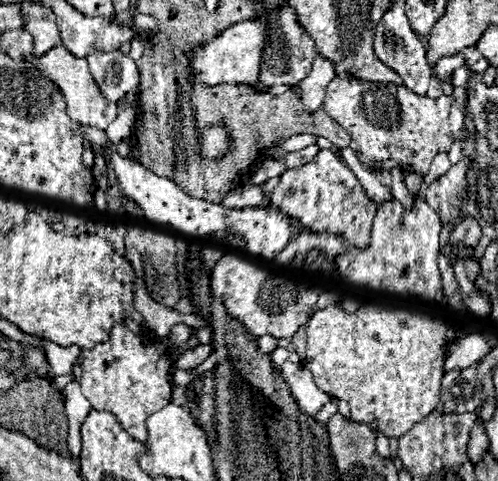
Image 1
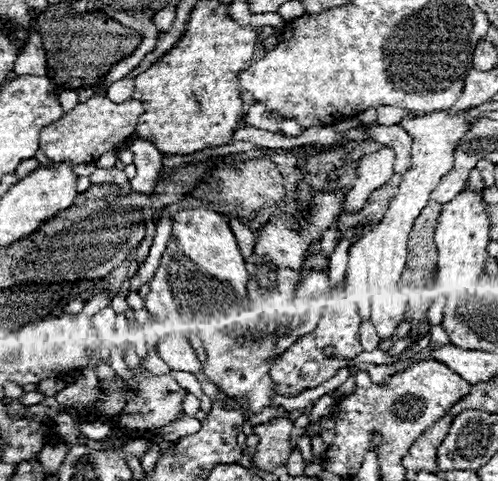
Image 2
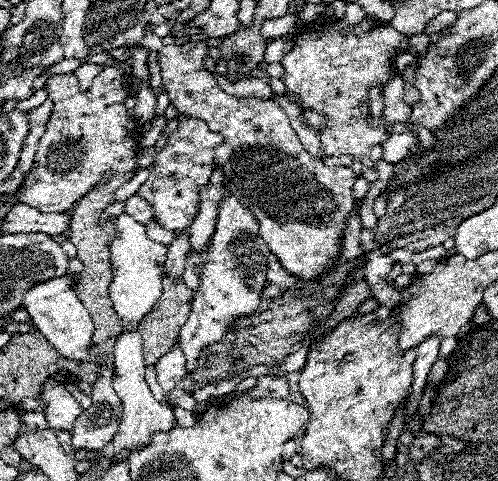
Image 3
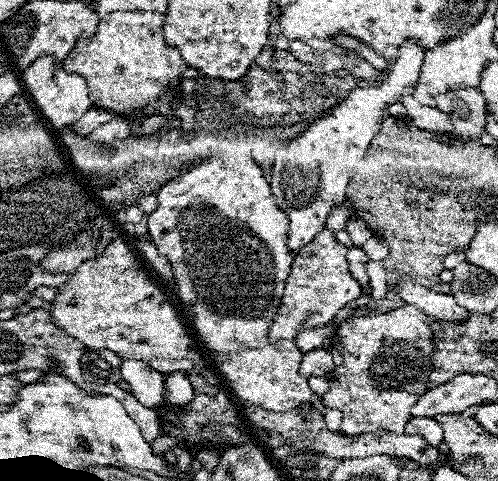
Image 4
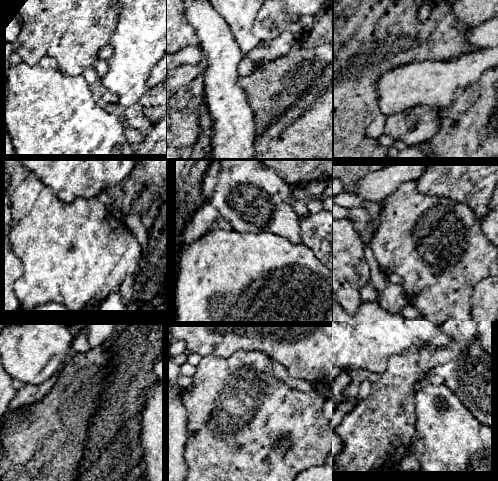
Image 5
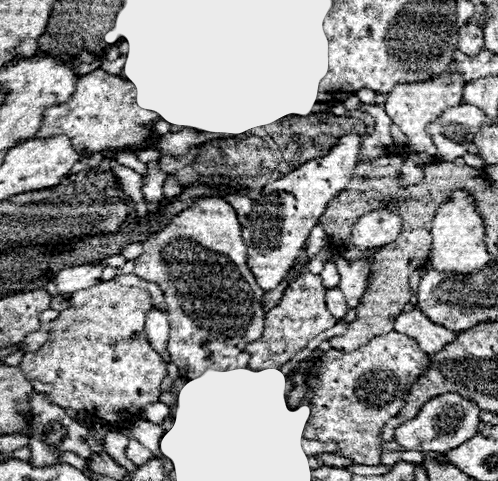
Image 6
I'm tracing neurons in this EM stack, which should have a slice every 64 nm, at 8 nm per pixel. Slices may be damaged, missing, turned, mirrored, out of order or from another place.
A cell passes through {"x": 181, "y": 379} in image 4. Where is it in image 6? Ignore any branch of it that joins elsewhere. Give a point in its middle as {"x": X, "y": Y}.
{"x": 138, "y": 454}

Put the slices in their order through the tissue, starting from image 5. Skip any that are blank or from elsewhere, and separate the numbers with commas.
5, 4, 1, 6, 3, 2

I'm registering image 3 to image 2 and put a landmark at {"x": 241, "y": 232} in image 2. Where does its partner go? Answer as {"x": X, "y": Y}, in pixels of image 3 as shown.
{"x": 278, "y": 274}

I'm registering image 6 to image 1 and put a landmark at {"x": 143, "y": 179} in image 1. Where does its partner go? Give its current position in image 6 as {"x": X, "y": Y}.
{"x": 349, "y": 154}

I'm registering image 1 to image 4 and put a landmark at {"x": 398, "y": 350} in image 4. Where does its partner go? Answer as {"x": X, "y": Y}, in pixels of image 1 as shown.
{"x": 368, "y": 112}

